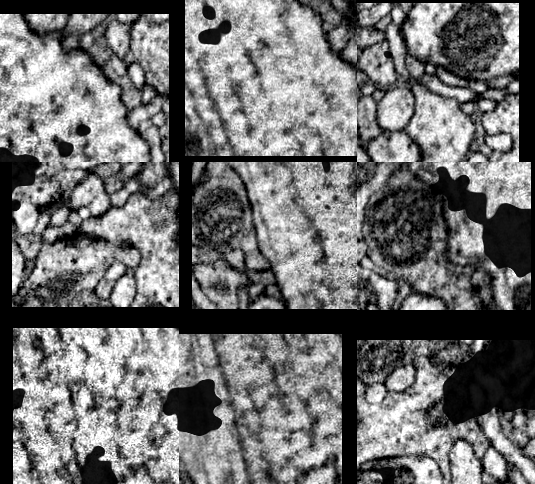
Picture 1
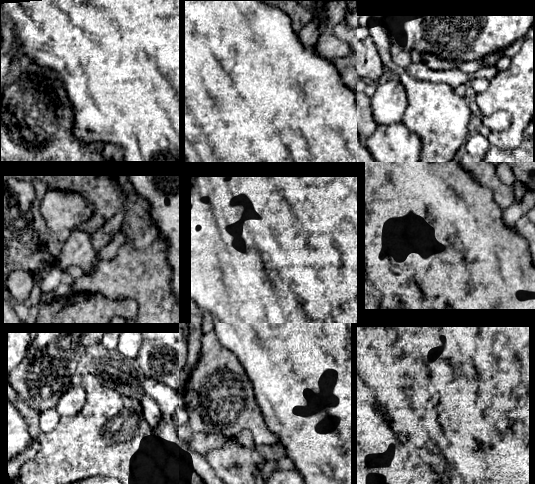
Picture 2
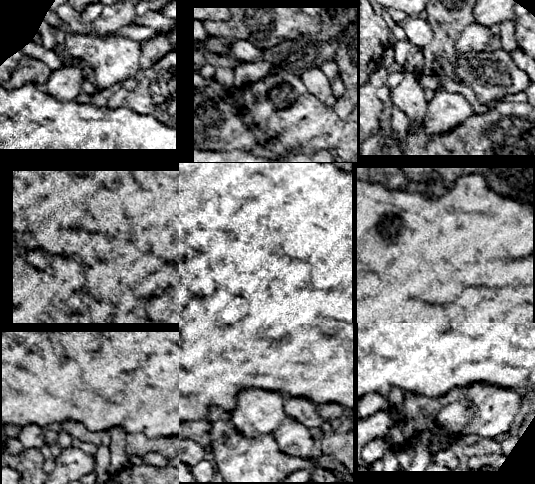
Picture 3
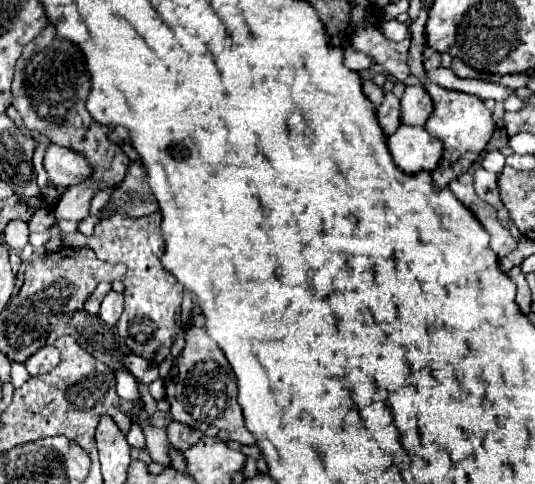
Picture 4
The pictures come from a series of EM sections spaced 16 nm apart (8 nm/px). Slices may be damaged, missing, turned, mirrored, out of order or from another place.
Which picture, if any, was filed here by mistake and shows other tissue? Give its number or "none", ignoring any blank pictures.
none

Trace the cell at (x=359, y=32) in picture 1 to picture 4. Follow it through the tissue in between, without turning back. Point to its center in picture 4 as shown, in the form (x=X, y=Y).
(x=394, y=30)

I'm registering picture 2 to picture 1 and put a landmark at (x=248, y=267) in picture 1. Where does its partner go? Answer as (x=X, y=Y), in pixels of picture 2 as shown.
(x=258, y=444)

